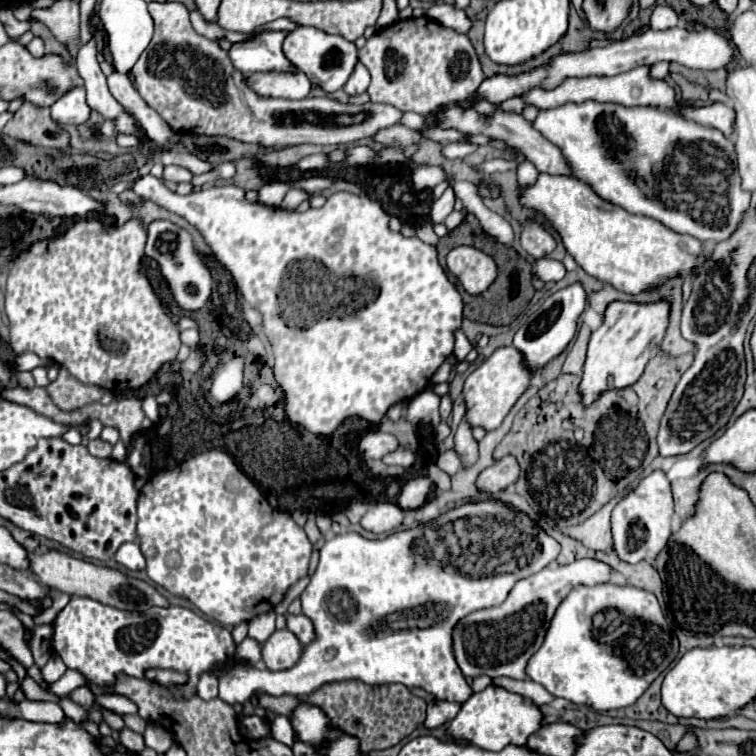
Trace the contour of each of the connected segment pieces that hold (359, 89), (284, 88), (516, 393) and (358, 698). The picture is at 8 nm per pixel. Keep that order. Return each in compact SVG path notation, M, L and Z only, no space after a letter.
M359 62L357 68L355 68L355 72L353 72L351 78L347 80L347 84L343 86L343 90L345 90L349 96L355 96L355 94L363 94L363 92L367 90L367 86L369 86L369 72L367 72L367 68Z
M257 72L247 76L247 86L251 86L259 96L291 100L307 98L311 90L311 82L303 72Z
M505 346L505 348L497 348L479 368L475 368L463 384L463 398L465 398L465 420L475 428L481 426L483 430L495 430L503 418L507 416L507 412L511 410L511 406L517 402L517 398L525 392L525 388L529 386L531 380L531 370L525 366L523 356L513 348L513 346Z
M345 680L323 684L311 696L307 696L311 704L321 706L335 726L343 732L353 734L361 740L361 752L383 750L399 744L405 736L409 736L419 724L425 720L425 700L413 696L403 684L383 684L369 686L361 680Z

